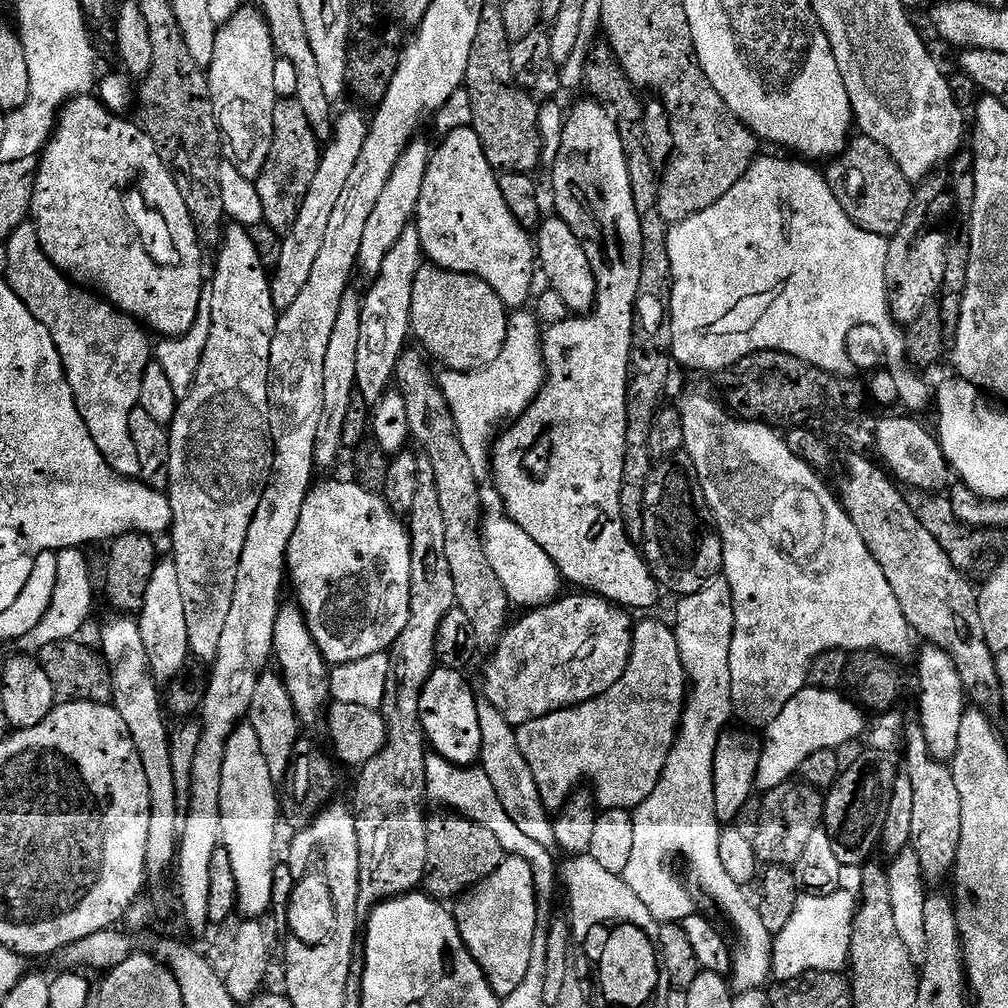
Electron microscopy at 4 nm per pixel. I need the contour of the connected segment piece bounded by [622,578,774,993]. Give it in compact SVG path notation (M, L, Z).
M717 578L710 581L702 590L683 597L676 608L676 624L674 631L678 650L682 654L682 666L688 675L690 691L684 706L684 717L680 719L680 730L676 733L676 745L670 750L670 758L666 758L666 766L662 770L662 778L658 786L654 786L654 794L646 798L632 812L634 822L634 850L630 853L630 862L622 873L626 886L638 894L638 899L645 904L646 910L654 914L658 922L681 922L693 915L692 896L686 885L680 881L676 868L672 863L676 856L685 856L696 880L708 891L708 896L728 915L728 920L738 932L740 944L733 951L730 984L735 993L761 989L764 982L771 977L772 942L774 936L764 926L760 917L760 909L744 897L745 889L722 867L722 858L718 858L718 842L722 826L716 821L714 814L714 758L721 732L729 727L733 719L732 687L730 686L730 642L734 634L734 602L730 594L727 580Z

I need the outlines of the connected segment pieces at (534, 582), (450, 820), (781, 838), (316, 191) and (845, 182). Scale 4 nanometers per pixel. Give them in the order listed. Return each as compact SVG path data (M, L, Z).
M500 515L483 521L481 540L484 553L490 561L490 566L502 582L509 601L521 608L543 607L557 599L562 577L556 563L540 546L534 542L526 530L508 517Z
M451 810L437 812L440 812L437 816L428 816L428 872L424 875L422 888L434 900L452 902L465 895L475 884L488 880L490 874L502 866L506 854L502 850L502 842L498 842L486 826L467 820Z
M803 782L779 784L763 793L760 809L762 818L751 836L756 857L764 866L794 866L802 858L806 842L824 823L826 796L821 789Z
M360 112L339 113L334 124L330 143L323 149L318 166L318 174L314 174L314 183L310 186L310 194L306 194L306 202L302 202L302 210L298 210L298 218L292 229L283 237L282 258L271 273L272 301L278 310L288 308L310 279L314 261L322 251L322 242L326 239L326 230L330 218L334 214L334 206L338 198L342 198L342 190L346 186L354 166L362 154L362 146L368 137L369 117Z
M856 134L849 139L842 159L833 159L827 165L826 179L842 210L846 210L848 217L867 232L891 238L902 226L904 216L911 210L913 181L908 180L902 170L898 170L898 162L890 158L885 148L878 146L878 142L866 135Z

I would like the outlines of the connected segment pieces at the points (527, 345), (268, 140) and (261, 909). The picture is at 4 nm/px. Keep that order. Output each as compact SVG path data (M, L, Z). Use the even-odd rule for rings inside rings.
M516 310L509 315L502 354L498 354L488 368L467 374L451 370L439 373L440 389L450 406L462 450L466 450L476 477L489 475L492 445L498 433L509 422L523 416L544 388L545 379L542 325L532 310Z
M248 4L217 29L214 62L206 69L220 135L226 141L227 151L228 148L232 151L230 163L242 178L253 182L260 179L274 142L274 106L278 99L274 90L274 66L277 59L268 23L258 8Z
M241 722L226 742L226 756L222 762L222 790L220 817L222 847L230 854L231 869L237 886L235 907L241 917L260 920L269 915L274 890L276 857L276 819L281 819L278 784L270 778L266 754L258 743L254 726Z

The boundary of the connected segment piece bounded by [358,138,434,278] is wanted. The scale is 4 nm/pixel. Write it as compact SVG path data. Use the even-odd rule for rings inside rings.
M417 138L408 145L402 158L398 160L398 166L394 166L394 174L390 174L390 182L386 182L386 187L378 198L378 206L374 206L366 230L362 233L358 268L368 278L375 278L380 273L382 262L386 262L386 254L394 250L394 242L398 242L398 238L402 238L402 234L413 223L418 198L422 194L422 182L426 182L426 170L432 161L433 151L433 145L428 145L423 138Z

